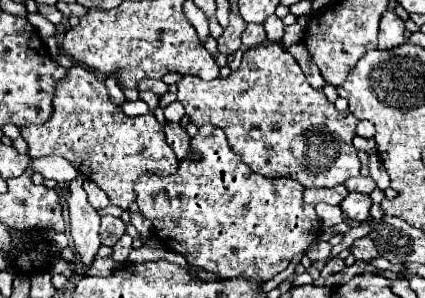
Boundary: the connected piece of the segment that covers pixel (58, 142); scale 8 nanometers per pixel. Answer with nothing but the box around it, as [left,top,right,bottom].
[22,64,178,208]

